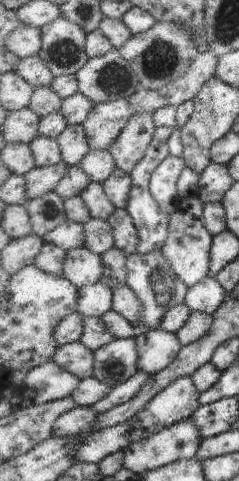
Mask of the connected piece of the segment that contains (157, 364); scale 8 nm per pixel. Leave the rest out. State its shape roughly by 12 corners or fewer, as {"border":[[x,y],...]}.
{"border":[[151,329],[137,336],[140,371],[155,375],[185,347],[177,333]]}

